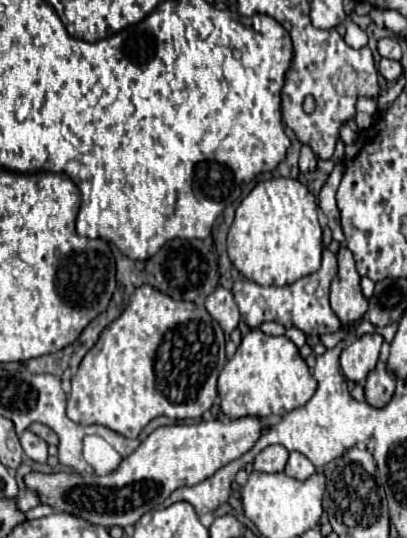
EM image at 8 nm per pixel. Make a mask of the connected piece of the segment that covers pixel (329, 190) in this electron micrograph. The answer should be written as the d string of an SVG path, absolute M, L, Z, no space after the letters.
M335 165L335 169L329 173L325 185L319 191L319 207L321 207L321 211L325 213L325 217L329 221L329 227L333 231L333 239L337 239L339 243L345 241L345 235L343 235L341 223L339 223L339 209L337 209L337 203L335 203L335 191L339 187L343 171L345 171L343 165Z

